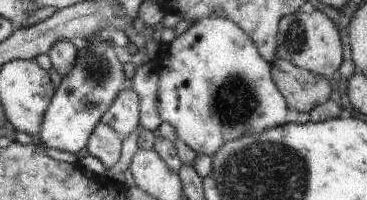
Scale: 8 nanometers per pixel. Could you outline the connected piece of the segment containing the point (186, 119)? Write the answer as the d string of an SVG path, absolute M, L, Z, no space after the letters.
M211 17L201 18L180 36L176 36L162 51L153 58L153 72L159 76L159 100L157 110L161 120L175 128L176 138L183 140L196 154L213 156L225 142L237 140L243 134L261 134L267 128L277 128L288 124L287 104L271 74L271 65L267 64L253 40L231 20Z

